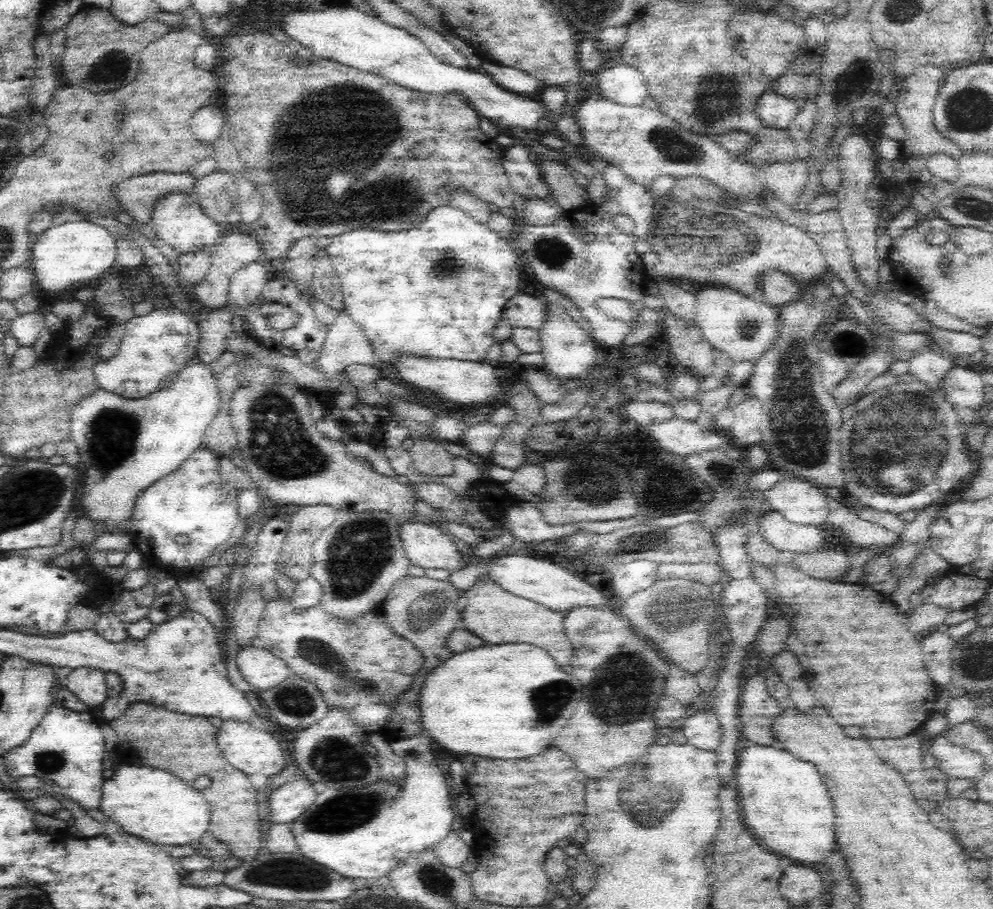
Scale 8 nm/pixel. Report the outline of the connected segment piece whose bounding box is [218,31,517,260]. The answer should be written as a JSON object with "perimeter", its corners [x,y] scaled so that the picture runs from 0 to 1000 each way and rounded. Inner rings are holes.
{"perimeter":[[[270,34],[259,35],[255,39],[234,37],[230,39],[230,42],[226,41],[220,44],[220,46],[224,44],[224,53],[222,53],[224,73],[222,73],[222,77],[224,77],[224,86],[226,86],[224,99],[226,99],[226,121],[228,121],[228,130],[230,130],[230,136],[232,136],[232,154],[234,154],[238,165],[241,166],[241,173],[248,179],[253,200],[265,218],[262,238],[250,252],[262,267],[262,273],[265,277],[264,285],[286,284],[297,264],[312,259],[316,262],[322,260],[335,261],[362,251],[400,254],[419,250],[419,246],[429,242],[435,230],[438,230],[440,227],[453,224],[457,209],[470,209],[470,211],[477,213],[480,219],[491,224],[499,224],[502,229],[516,228],[521,215],[514,208],[514,197],[512,197],[510,189],[508,189],[504,175],[508,163],[499,157],[498,153],[491,152],[485,147],[481,136],[483,136],[483,132],[486,130],[470,114],[463,103],[453,101],[453,103],[437,105],[412,99],[411,97],[391,90],[385,85],[380,85],[373,79],[366,79],[352,73],[343,72],[336,66],[320,66],[312,54],[304,52],[304,48],[298,47],[292,41],[290,43],[290,47],[282,47]],[[299,67],[310,68],[310,73],[308,75],[307,73],[299,73]],[[387,180],[389,180],[389,187],[391,187],[391,180],[393,180],[393,194],[389,191],[391,198],[365,198],[365,207],[356,209],[356,216],[350,218],[352,222],[322,222],[322,213],[326,213],[324,209],[326,209],[326,198],[330,196],[330,191],[340,189],[340,187],[346,187],[346,189],[387,187]]]}

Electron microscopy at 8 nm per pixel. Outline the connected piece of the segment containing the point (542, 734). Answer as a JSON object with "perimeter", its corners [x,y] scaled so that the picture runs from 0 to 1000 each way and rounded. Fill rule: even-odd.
{"perimeter":[[[483,711],[456,721],[429,743],[420,770],[426,805],[451,827],[506,836],[540,832],[556,821],[557,814],[573,795],[582,770],[586,768],[586,752],[582,747],[572,736],[562,734],[553,719],[542,711]]]}

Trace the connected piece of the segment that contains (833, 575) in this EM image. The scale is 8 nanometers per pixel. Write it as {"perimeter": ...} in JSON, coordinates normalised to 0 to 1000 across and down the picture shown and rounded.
{"perimeter":[[[838,604],[814,609],[798,609],[798,618],[814,634],[821,637],[844,638],[856,627],[856,613]]]}

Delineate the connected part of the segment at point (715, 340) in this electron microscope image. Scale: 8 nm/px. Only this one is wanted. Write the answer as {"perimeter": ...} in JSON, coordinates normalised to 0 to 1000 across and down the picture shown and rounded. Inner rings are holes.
{"perimeter":[[[717,312],[709,314],[708,317],[702,315],[700,325],[700,354],[705,360],[707,371],[718,384],[731,388],[737,395],[737,400],[745,397],[761,398],[781,376],[785,351],[782,339],[775,333]]]}

